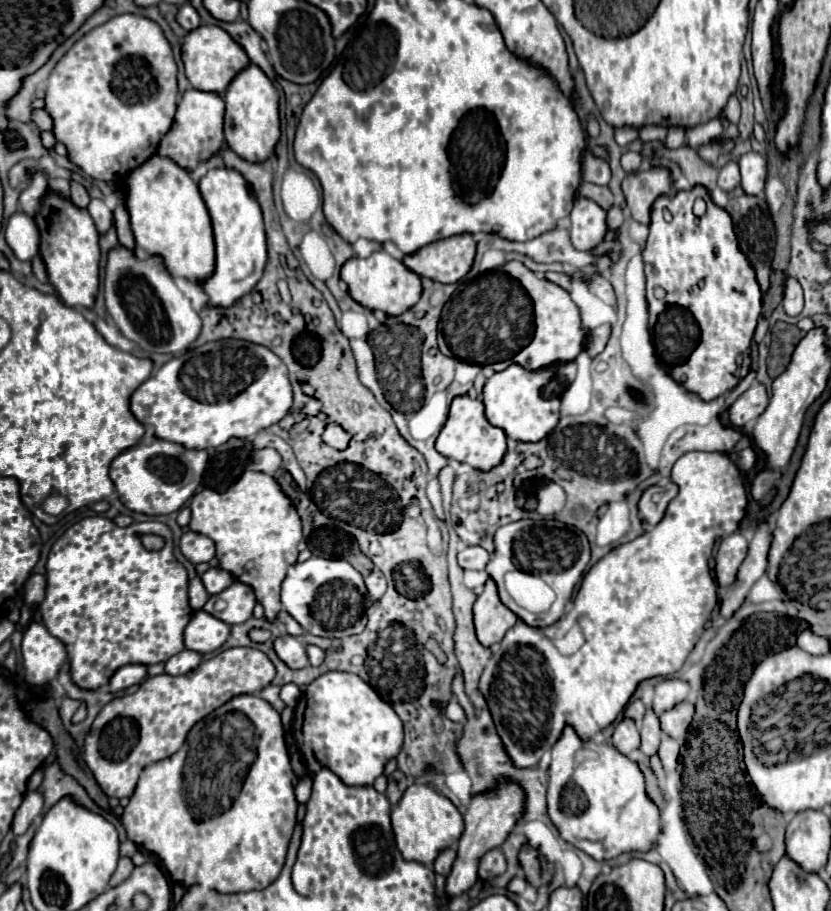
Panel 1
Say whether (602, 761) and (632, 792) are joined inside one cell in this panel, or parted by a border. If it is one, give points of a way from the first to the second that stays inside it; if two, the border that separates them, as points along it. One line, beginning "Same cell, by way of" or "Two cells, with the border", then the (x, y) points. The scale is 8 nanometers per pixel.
Same cell, by way of (615, 788)

